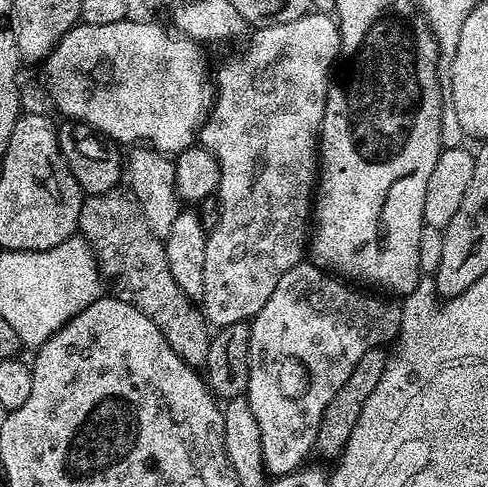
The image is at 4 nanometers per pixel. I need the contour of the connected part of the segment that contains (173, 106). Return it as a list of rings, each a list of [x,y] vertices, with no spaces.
[[[128,19],[117,23],[80,23],[73,26],[41,65],[47,76],[51,101],[64,113],[62,116],[88,125],[120,147],[135,147],[142,143],[168,155],[178,155],[192,148],[200,127],[211,114],[217,90],[212,70],[207,70],[207,61],[203,58],[204,46],[164,25],[158,25],[155,21]]]

